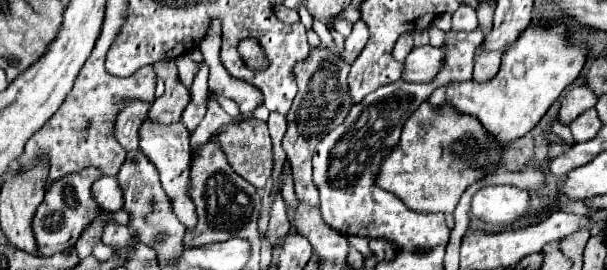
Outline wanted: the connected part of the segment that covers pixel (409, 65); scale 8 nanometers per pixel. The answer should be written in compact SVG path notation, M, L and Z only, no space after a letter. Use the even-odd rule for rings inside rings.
M427 44L427 46L413 48L413 52L405 60L405 82L429 84L441 70L441 58L443 52L435 46Z

